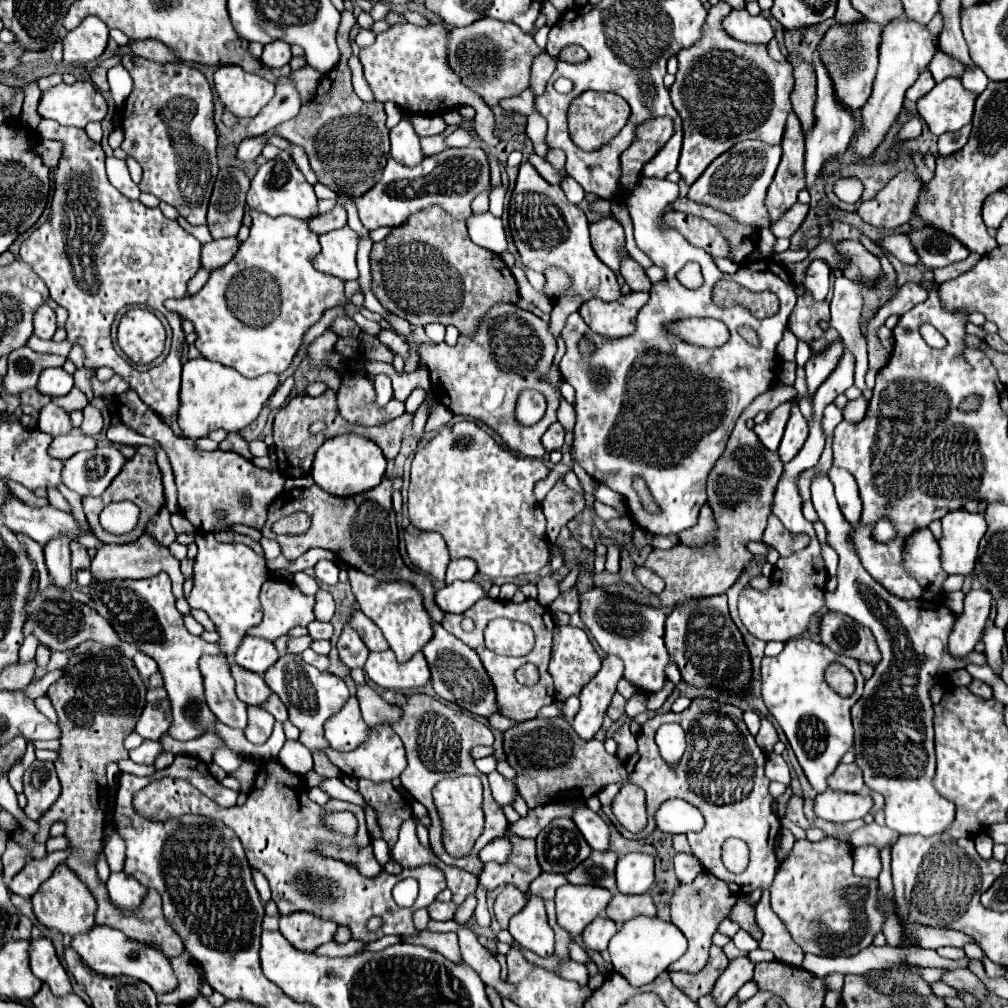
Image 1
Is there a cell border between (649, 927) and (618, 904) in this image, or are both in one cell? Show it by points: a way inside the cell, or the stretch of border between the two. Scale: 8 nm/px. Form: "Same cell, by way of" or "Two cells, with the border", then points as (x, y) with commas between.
Two cells, with the border (619, 925), (622, 925), (624, 922), (627, 922), (632, 918), (637, 918), (641, 915), (651, 917), (657, 915)

